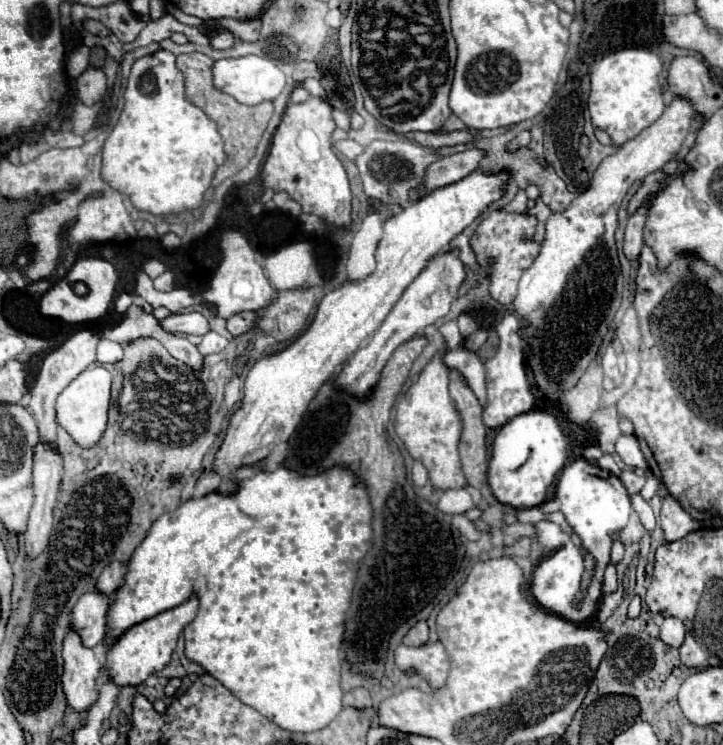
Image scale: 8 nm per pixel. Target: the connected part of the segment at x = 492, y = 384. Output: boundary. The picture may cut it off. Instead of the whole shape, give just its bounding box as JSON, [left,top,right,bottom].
[482,320,536,428]

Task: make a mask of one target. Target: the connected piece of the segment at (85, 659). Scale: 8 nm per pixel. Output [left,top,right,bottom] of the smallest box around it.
[62,628,102,710]

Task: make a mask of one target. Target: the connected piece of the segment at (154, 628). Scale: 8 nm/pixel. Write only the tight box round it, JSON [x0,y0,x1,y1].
[104,598,198,686]

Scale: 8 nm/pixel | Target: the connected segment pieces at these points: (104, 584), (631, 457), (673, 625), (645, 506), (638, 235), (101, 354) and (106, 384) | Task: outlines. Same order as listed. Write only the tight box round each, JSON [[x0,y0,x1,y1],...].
[[96,560,128,596],[616,436,648,468],[660,618,684,648],[630,494,654,532],[624,204,648,262],[96,340,124,364],[56,366,110,448]]

